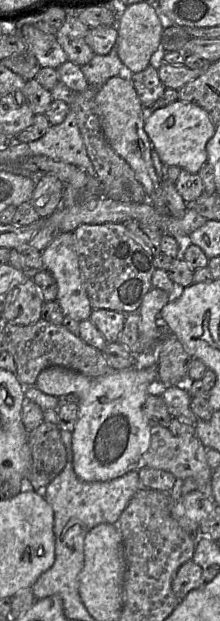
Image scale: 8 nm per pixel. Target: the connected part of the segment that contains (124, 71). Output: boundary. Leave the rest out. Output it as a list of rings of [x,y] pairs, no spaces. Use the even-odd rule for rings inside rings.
[[[117,42],[108,54],[95,54],[89,63],[81,66],[81,70],[89,83],[89,87],[94,88],[100,88],[112,77],[130,79],[134,74],[121,61],[117,51]]]

